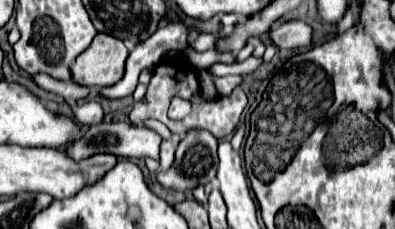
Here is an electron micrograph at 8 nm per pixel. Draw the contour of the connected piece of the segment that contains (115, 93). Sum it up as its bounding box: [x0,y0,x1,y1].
[103,20,187,98]

